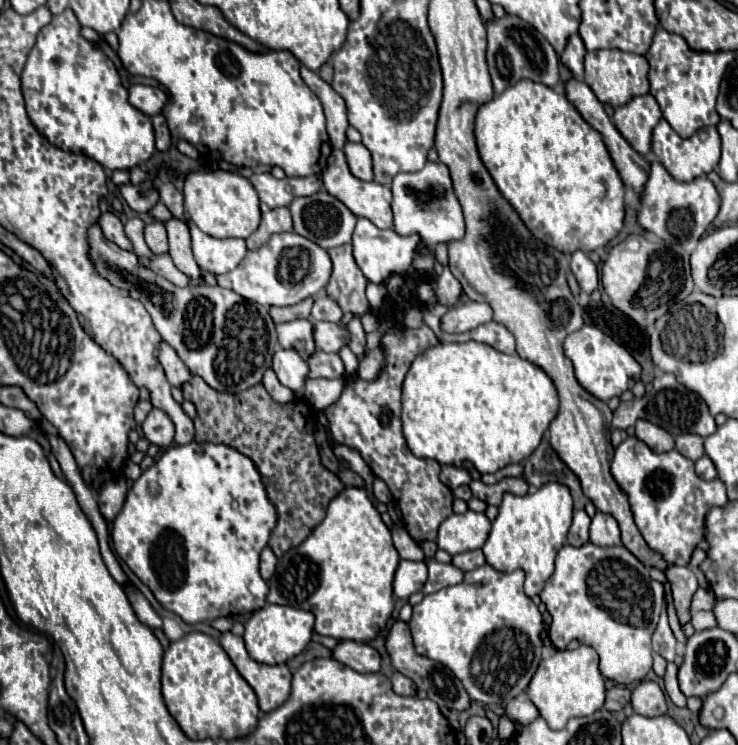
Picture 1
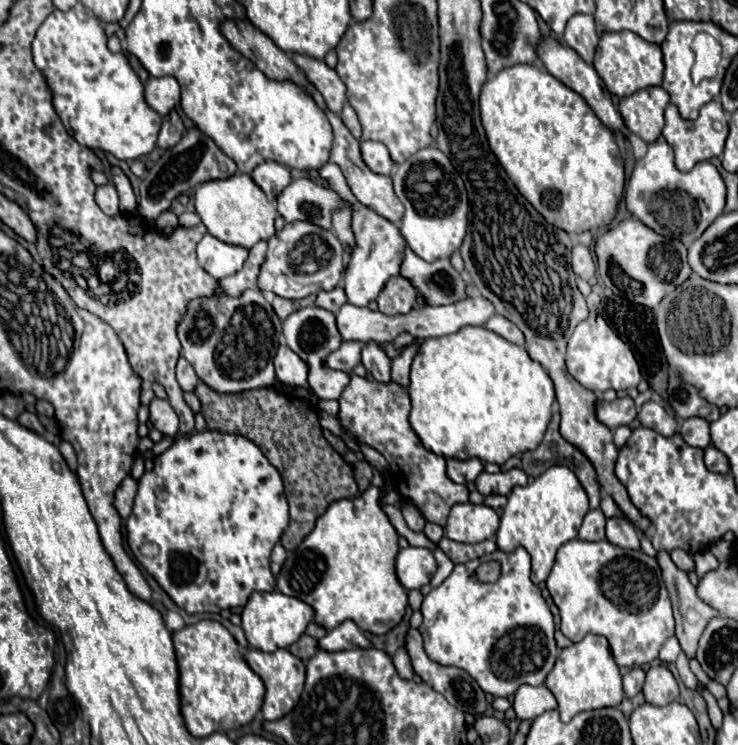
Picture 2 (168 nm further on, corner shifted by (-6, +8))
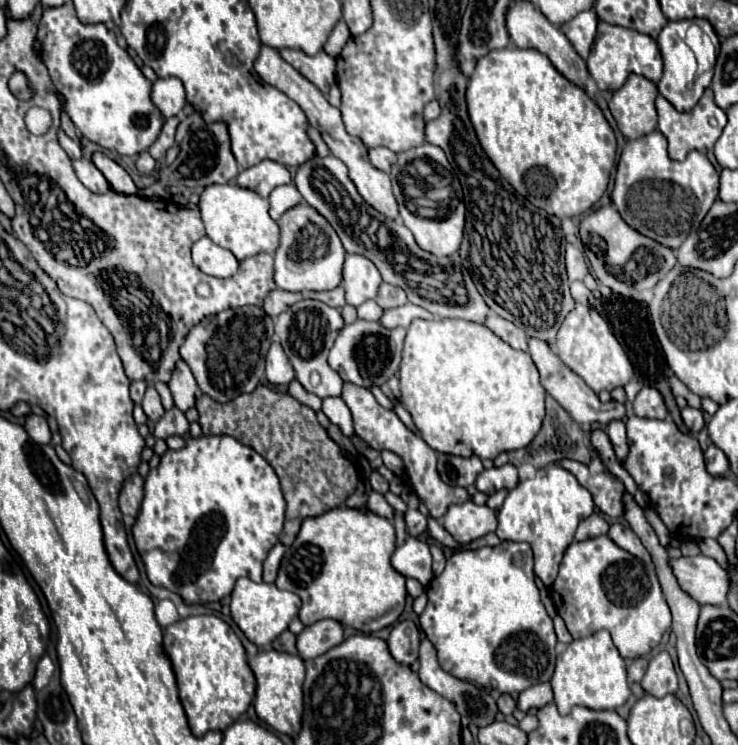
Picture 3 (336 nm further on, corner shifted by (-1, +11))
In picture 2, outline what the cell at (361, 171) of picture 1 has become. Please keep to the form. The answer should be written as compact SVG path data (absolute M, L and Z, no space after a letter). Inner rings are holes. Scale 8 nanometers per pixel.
M365 140L361 142L361 156L365 164L375 172L375 174L391 174L393 162L389 158L387 148L381 142L375 140Z

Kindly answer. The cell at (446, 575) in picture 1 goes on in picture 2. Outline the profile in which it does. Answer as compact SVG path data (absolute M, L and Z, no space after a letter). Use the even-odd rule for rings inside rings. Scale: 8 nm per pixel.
M435 548L435 560L437 560L437 572L435 572L435 576L431 578L431 586L439 586L451 572L453 572L453 568L455 568L455 564L445 556L445 552L443 550L439 550L439 548Z

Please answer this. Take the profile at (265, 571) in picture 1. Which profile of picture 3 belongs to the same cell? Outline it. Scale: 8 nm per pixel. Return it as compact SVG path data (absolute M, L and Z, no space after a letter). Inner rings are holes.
M276 543L274 549L268 553L268 557L264 561L264 583L274 583L276 581L282 555L284 555L284 545Z

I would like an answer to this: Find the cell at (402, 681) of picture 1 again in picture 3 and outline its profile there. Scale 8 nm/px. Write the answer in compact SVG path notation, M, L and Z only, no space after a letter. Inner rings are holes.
M400 621L392 627L388 637L388 649L396 661L412 665L418 659L418 645L420 629L414 621Z

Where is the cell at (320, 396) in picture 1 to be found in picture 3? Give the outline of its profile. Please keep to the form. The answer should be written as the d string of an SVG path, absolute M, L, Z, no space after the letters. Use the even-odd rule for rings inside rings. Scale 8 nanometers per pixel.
M302 299L302 301L290 305L276 319L276 335L282 343L284 353L288 355L290 363L294 365L296 379L302 383L302 387L308 393L312 393L320 399L342 395L344 381L338 377L338 373L334 373L334 369L330 369L330 365L326 361L328 351L332 349L334 339L336 339L338 331L342 329L342 325L344 325L344 319L338 309L334 309L322 301L312 301L312 299Z

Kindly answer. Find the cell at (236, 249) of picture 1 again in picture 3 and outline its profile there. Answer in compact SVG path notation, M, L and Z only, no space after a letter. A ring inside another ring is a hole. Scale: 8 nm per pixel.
M202 237L194 243L192 261L200 271L214 277L232 277L238 271L236 257L228 249L212 243L208 237Z

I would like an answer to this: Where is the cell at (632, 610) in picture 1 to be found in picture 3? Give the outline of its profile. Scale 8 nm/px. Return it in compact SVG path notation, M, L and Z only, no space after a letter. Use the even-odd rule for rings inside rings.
M608 535L594 537L590 541L574 541L566 549L564 559L560 563L558 577L554 585L550 587L550 597L558 613L562 613L562 619L574 639L588 637L588 635L594 635L596 631L606 629L612 635L612 641L624 659L636 659L650 653L650 649L654 649L660 643L662 635L670 627L670 609L662 595L656 573L654 573L654 585L652 585L650 573L646 571L644 563L638 557L620 549Z

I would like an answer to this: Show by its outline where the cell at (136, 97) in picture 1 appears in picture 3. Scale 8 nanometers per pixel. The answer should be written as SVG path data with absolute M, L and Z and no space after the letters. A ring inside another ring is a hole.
M176 77L158 79L152 85L152 101L166 119L180 115L186 107L186 91L182 81Z

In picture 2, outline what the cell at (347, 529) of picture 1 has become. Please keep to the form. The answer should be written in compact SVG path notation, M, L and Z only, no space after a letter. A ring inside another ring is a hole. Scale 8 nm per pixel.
M369 486L361 496L333 502L323 516L319 516L313 532L299 544L299 550L287 554L283 570L277 578L279 592L295 596L315 610L315 622L327 630L337 628L345 620L353 620L363 632L387 634L395 628L407 608L407 592L395 576L395 558L399 552L397 532L379 504L381 490Z

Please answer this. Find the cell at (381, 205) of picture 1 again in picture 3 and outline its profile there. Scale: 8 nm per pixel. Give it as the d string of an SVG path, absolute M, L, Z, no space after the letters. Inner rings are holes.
M264 45L260 49L260 55L258 59L254 61L254 69L256 73L270 85L274 85L276 89L280 89L282 93L286 93L292 101L296 101L302 111L306 113L308 121L312 127L316 127L320 133L322 133L322 139L326 141L330 153L334 157L338 157L346 167L348 167L348 173L350 173L350 179L354 181L358 193L364 197L364 201L368 205L372 205L374 209L378 209L378 213L382 213L384 217L388 219L394 219L398 217L398 203L394 199L394 193L392 193L392 183L390 183L390 175L388 173L382 173L380 169L376 169L370 161L368 161L368 147L362 143L362 139L358 137L352 137L346 133L344 129L344 123L342 123L342 117L340 117L340 109L332 107L326 97L314 89L314 85L310 85L310 81L306 81L304 77L298 77L298 73L294 73L294 67L292 65L286 65L286 61L282 61L282 57L278 57L278 49L274 47L268 47Z

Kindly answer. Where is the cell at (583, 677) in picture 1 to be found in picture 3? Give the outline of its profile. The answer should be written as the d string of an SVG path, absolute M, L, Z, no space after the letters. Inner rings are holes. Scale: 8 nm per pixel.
M598 631L584 639L574 639L566 651L558 655L550 685L554 691L554 703L562 715L568 715L574 705L588 709L616 709L630 697L626 663L606 631Z

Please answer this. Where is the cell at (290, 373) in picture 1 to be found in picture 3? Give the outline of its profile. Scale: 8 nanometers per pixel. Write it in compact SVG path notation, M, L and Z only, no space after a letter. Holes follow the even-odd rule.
M278 341L270 345L270 351L266 355L266 379L272 385L288 385L294 379L294 369Z

